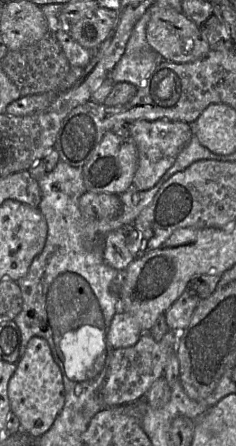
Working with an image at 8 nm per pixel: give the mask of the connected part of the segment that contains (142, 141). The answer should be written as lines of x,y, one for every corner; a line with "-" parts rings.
137,120
130,122
130,137
134,140
138,151
138,165
133,178
133,186
140,191
154,187
173,165
192,136
192,125
182,121

